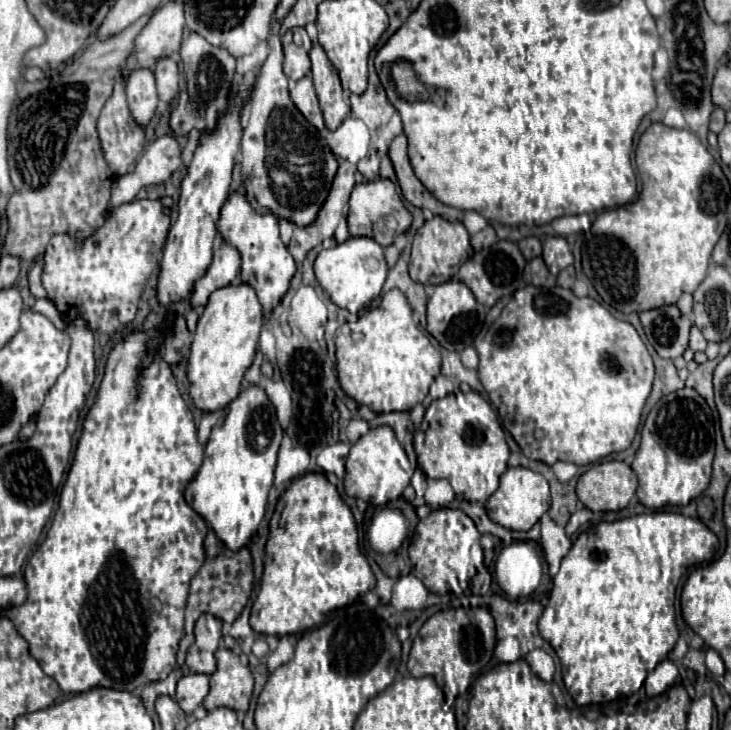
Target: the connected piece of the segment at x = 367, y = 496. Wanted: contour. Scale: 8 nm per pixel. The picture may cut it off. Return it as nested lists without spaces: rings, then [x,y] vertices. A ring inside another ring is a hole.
[[[377,426],[361,436],[345,458],[345,470],[345,494],[375,506],[385,506],[387,502],[397,500],[407,488],[413,474],[409,458],[389,426]]]

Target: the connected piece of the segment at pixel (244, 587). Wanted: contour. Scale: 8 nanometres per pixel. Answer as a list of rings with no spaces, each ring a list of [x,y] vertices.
[[[209,530],[203,548],[205,548],[205,562],[191,580],[191,590],[187,600],[187,630],[189,630],[189,620],[191,622],[197,620],[199,614],[203,612],[209,612],[219,620],[223,620],[225,624],[231,624],[241,614],[253,588],[253,566],[251,566],[253,560],[247,546],[243,546],[241,550],[229,550],[215,536],[215,532]]]

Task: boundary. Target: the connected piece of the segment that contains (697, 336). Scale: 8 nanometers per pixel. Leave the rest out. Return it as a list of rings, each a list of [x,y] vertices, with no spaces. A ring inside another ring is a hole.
[[[693,326],[693,328],[691,328],[689,348],[691,348],[693,352],[697,352],[697,350],[705,350],[705,348],[707,348],[707,340],[703,338],[703,334],[701,334],[701,330],[699,330],[697,326]]]

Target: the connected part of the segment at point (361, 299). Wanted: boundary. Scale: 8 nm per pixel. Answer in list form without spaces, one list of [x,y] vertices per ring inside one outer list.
[[[349,238],[331,250],[319,252],[315,260],[315,276],[335,306],[345,308],[351,314],[357,314],[361,308],[367,308],[371,300],[381,294],[387,276],[383,248],[373,238]]]

